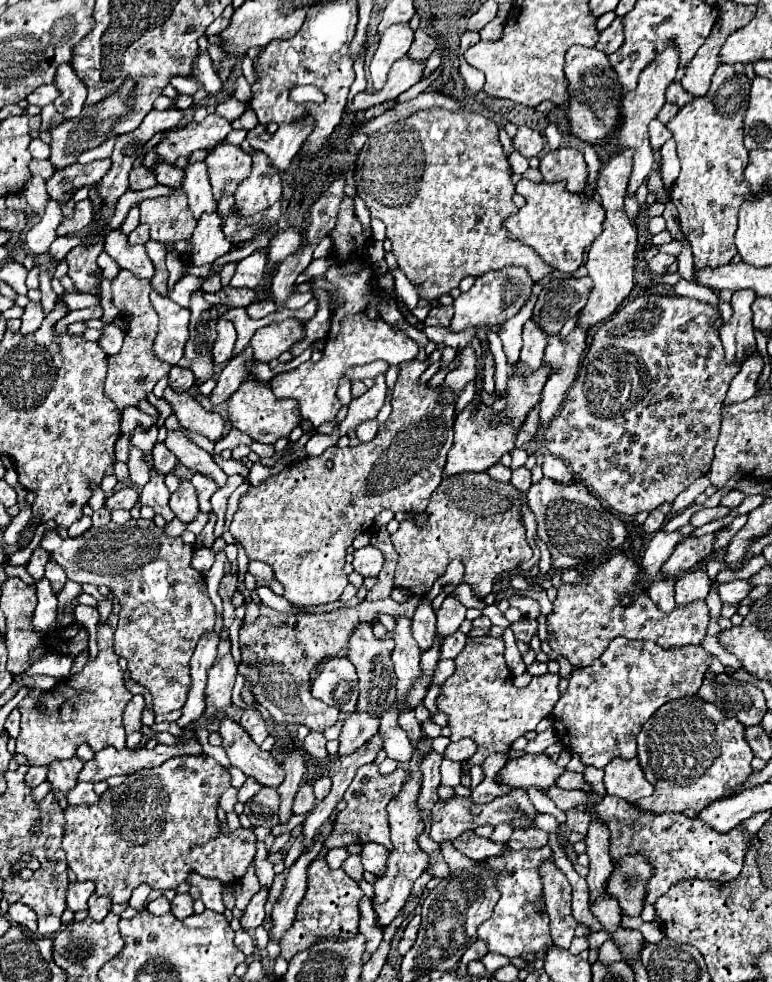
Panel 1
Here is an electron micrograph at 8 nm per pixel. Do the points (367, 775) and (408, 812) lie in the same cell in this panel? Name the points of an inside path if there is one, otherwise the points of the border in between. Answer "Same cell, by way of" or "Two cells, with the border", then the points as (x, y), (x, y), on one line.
Two cells, with the border (389, 849), (393, 847), (393, 844), (390, 838), (386, 806), (392, 798), (398, 795), (398, 792), (402, 789), (402, 784), (407, 780), (406, 766)

